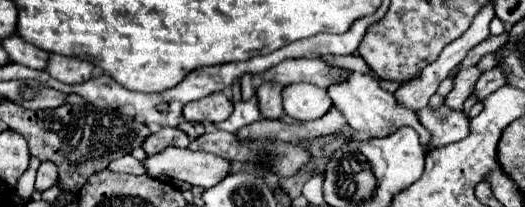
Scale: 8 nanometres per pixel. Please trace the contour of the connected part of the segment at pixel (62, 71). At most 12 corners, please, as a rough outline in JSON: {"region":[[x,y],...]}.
{"region":[[49,54],[47,72],[65,84],[91,80],[89,60]]}

